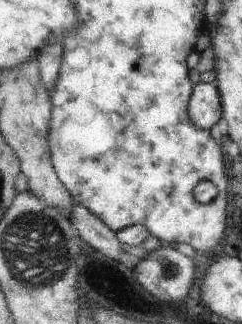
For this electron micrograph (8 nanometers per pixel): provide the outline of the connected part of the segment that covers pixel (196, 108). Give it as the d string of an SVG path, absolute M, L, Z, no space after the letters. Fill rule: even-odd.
M197 83L189 99L188 119L201 130L209 130L223 114L223 103L215 83Z

